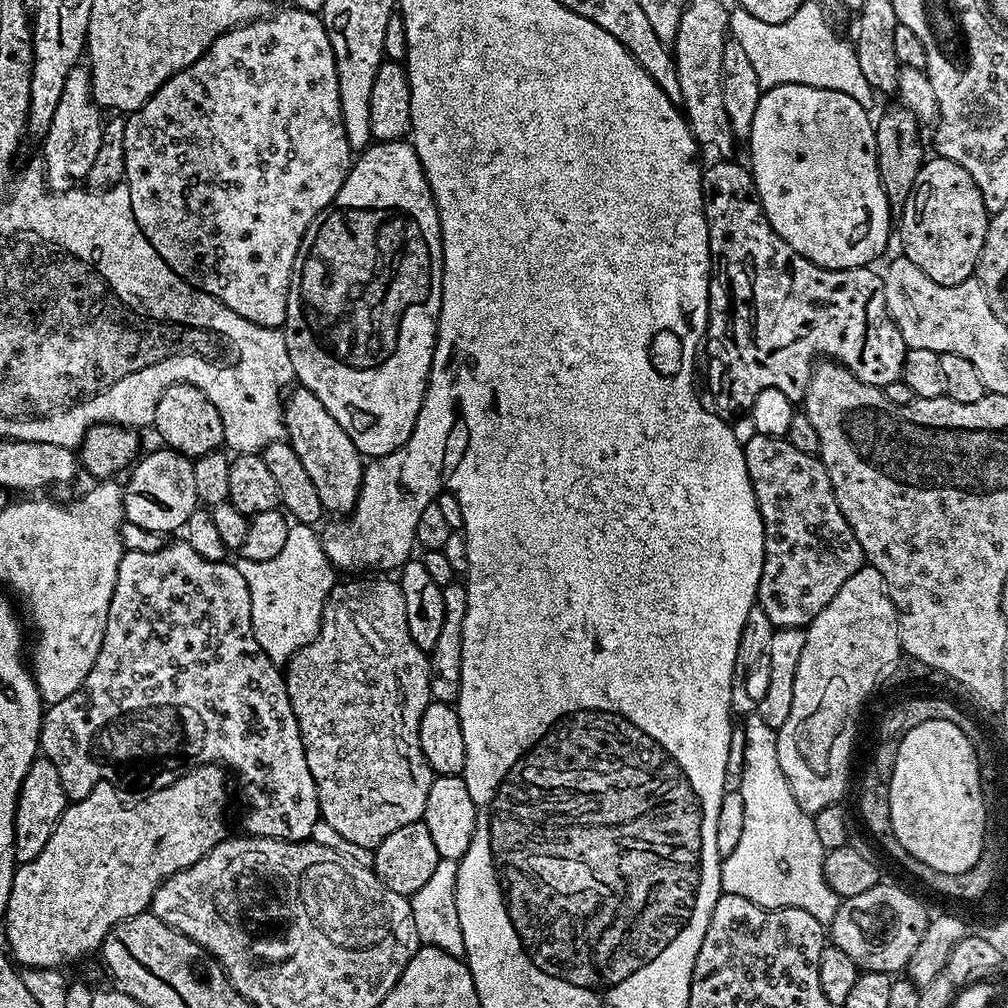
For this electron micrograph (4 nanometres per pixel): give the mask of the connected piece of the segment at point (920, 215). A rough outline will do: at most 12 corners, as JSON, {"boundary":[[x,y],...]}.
{"boundary":[[925,159],[902,255],[942,286],[973,279],[989,219],[974,178]]}

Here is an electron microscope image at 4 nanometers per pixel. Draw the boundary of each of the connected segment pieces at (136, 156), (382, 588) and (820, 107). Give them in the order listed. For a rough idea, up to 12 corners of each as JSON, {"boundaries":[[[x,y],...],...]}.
{"boundaries":[[[323,19],[224,32],[125,122],[142,234],[286,318],[354,153]],[[395,579],[333,584],[288,661],[321,821],[419,821],[429,657]],[[761,91],[746,141],[770,226],[863,268],[894,217],[850,94]]]}

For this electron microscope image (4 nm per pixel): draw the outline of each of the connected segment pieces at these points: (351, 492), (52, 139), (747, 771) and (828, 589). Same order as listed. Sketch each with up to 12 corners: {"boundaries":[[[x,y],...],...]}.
{"boundaries":[[[310,389],[284,429],[325,513],[351,513],[364,458]],[[78,63],[42,138],[53,193],[85,183],[106,120]],[[743,717],[746,822],[720,886],[831,925],[809,813],[778,766],[777,729]],[[743,446],[764,527],[756,591],[807,629],[865,567],[819,455]]]}

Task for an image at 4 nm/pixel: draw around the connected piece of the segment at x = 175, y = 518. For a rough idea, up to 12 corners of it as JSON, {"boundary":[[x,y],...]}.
{"boundary":[[167,446],[135,461],[125,521],[176,532],[198,508],[192,460]]}

